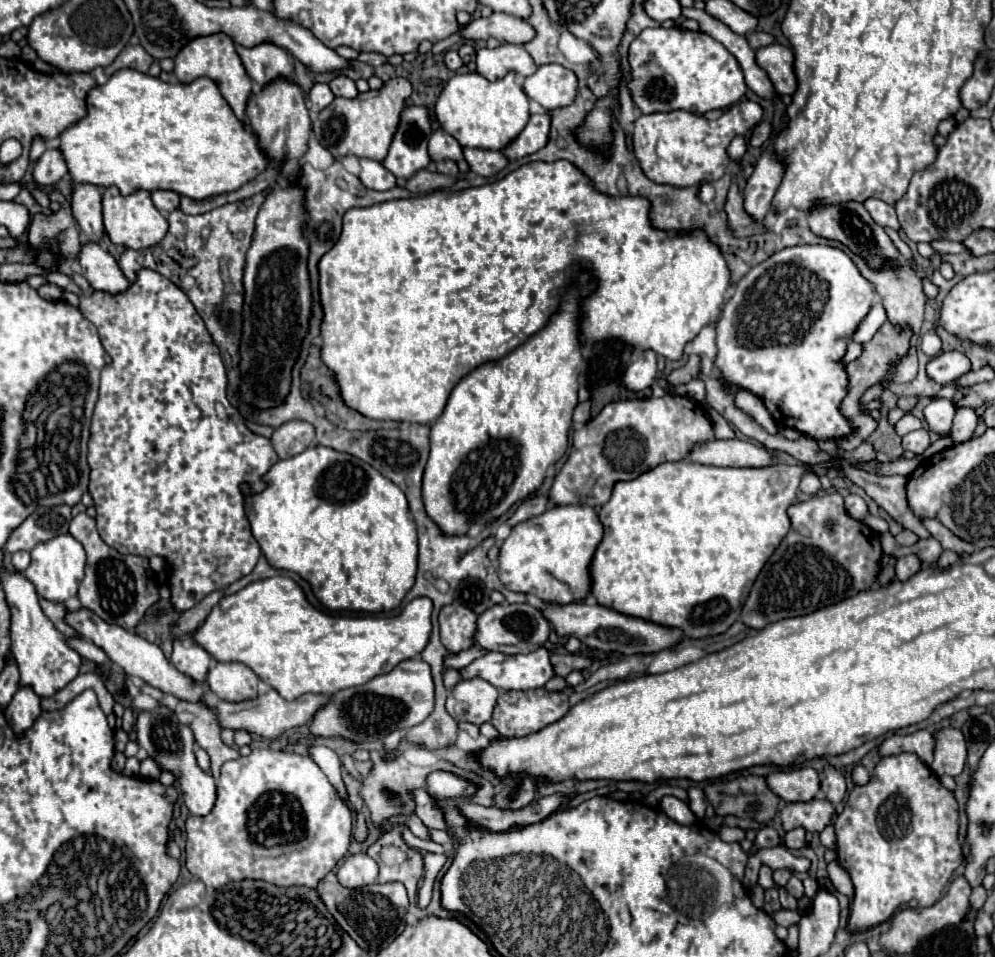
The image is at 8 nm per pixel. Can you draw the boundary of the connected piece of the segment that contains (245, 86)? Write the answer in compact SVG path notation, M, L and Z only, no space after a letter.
M218 32L218 34L210 34L210 36L198 36L194 40L190 40L174 58L174 74L180 82L192 82L194 78L200 76L208 76L214 82L220 84L220 92L224 96L224 100L230 104L230 108L234 110L234 114L238 118L244 118L244 110L246 110L246 100L252 92L252 80L250 76L246 76L246 70L242 66L240 56L234 50L234 42L230 40L230 36Z

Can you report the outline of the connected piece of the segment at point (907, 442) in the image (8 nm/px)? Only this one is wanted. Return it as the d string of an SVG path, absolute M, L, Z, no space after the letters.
M920 428L920 430L914 430L910 434L906 434L902 438L902 446L904 450L910 450L914 454L922 454L928 446L930 446L930 436L928 436L928 430Z

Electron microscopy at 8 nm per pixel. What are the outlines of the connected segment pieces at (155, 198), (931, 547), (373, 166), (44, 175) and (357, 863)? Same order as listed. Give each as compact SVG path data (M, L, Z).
M154 190L152 192L152 202L160 212L166 214L166 212L172 212L172 210L178 208L180 196L176 192L170 192L170 190Z
M926 538L926 540L918 540L914 546L900 546L898 556L906 556L906 554L916 554L924 564L934 564L942 554L942 546L934 538Z
M362 158L360 160L360 182L370 188L370 190L390 190L398 184L398 180L376 160L370 160L370 158Z
M48 148L34 166L34 180L40 186L52 186L66 172L68 172L68 166L66 166L66 160L64 160L60 148Z
M354 854L344 860L336 876L344 888L362 888L366 884L376 882L378 864L368 854Z

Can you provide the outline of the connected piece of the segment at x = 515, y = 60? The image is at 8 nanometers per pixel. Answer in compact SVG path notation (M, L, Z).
M500 44L498 48L480 48L478 50L478 74L488 80L504 78L508 72L516 72L518 76L530 76L536 70L530 54L518 44Z

